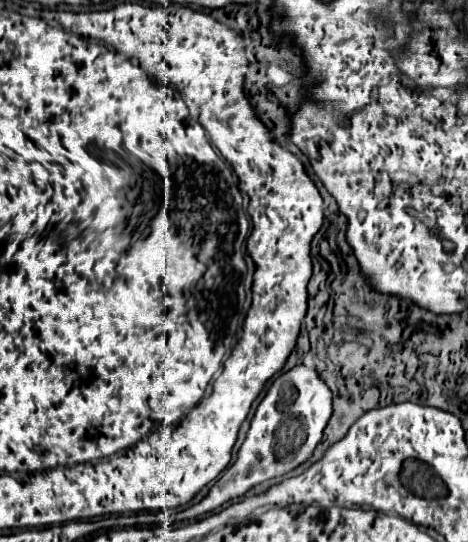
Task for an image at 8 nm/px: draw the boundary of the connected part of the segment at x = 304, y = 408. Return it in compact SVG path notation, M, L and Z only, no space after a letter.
M298 364L286 374L278 376L252 418L250 430L246 434L244 444L240 446L236 462L222 474L222 478L212 486L212 490L204 500L178 514L180 520L198 518L222 506L228 500L240 498L252 486L282 476L294 470L298 464L306 462L312 456L316 444L320 442L322 432L332 418L332 412L334 412L334 394L314 366Z

